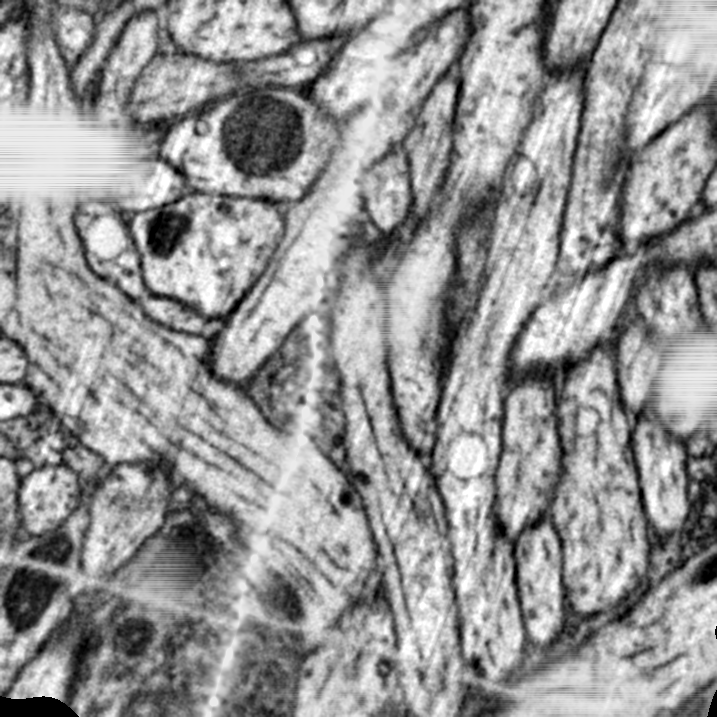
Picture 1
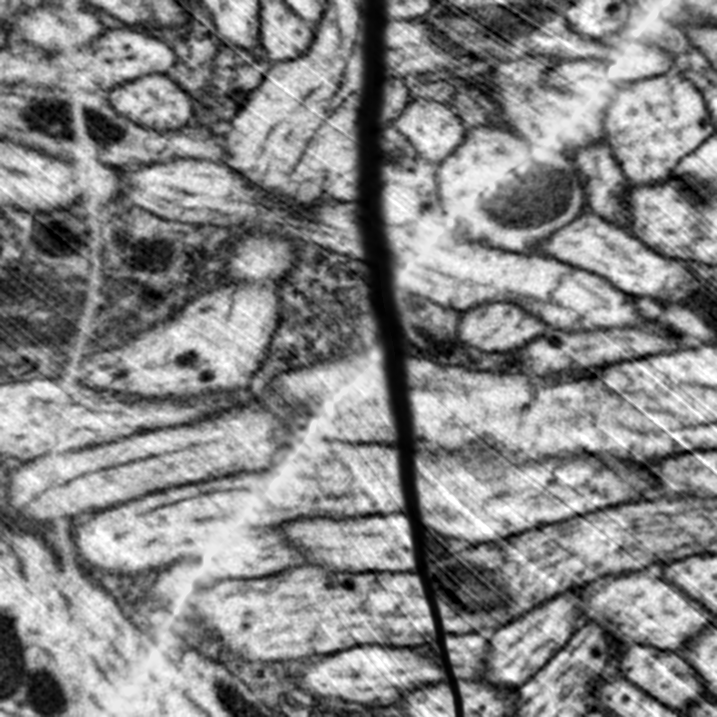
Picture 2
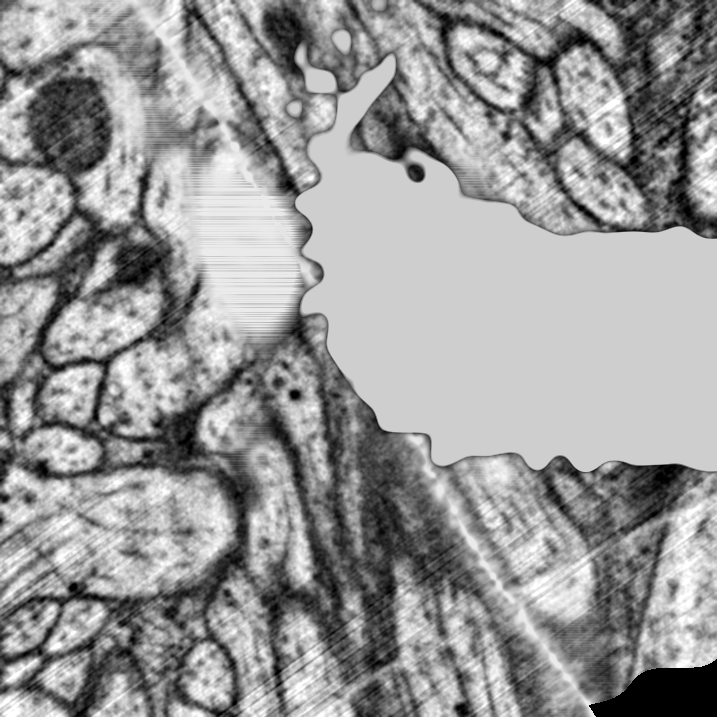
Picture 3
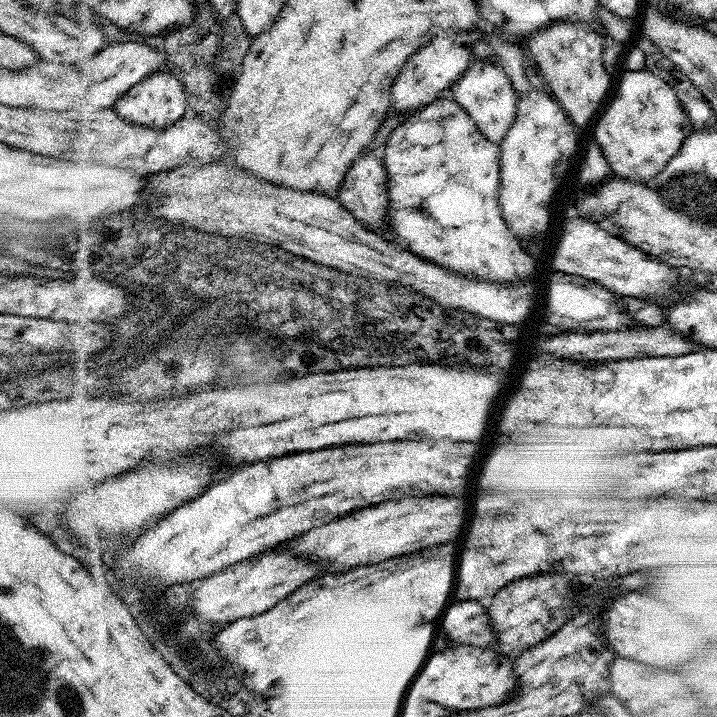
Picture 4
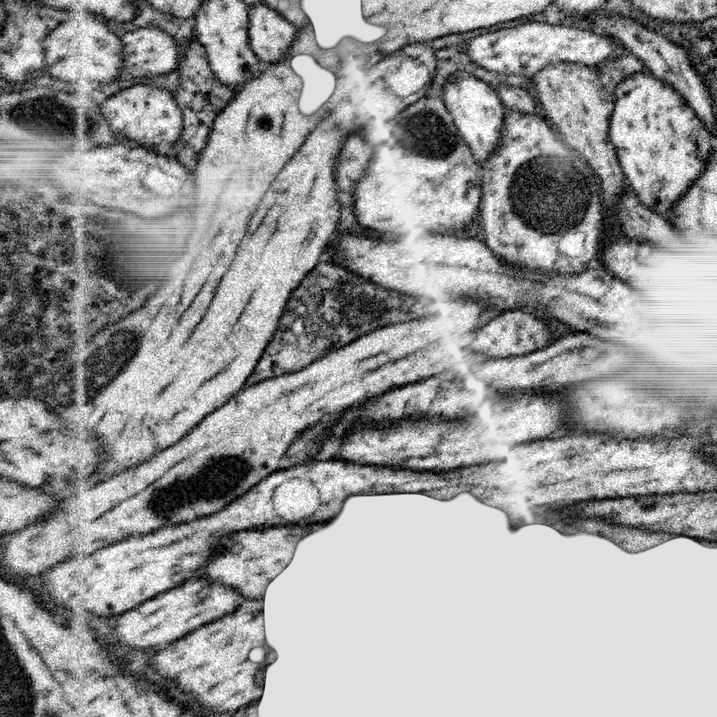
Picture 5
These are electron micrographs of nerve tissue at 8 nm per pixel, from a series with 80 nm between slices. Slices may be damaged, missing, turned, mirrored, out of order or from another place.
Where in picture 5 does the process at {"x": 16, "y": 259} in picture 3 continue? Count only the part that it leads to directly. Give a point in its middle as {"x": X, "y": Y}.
{"x": 663, "y": 146}

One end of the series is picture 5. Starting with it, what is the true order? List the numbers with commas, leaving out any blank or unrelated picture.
5, 1, 2, 4, 3

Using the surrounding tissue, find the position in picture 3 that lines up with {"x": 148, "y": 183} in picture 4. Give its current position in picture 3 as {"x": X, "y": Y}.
{"x": 289, "y": 642}

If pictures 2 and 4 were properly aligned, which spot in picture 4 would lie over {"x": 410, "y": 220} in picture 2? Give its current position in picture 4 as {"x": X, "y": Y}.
{"x": 472, "y": 222}

